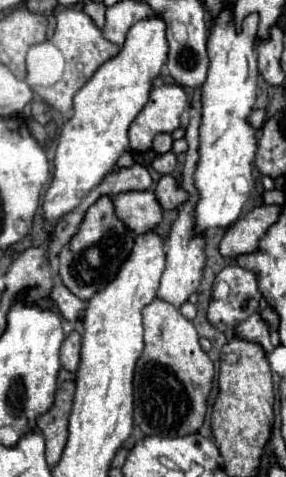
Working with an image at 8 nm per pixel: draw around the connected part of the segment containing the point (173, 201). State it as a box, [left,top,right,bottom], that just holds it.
[154,175,186,209]

